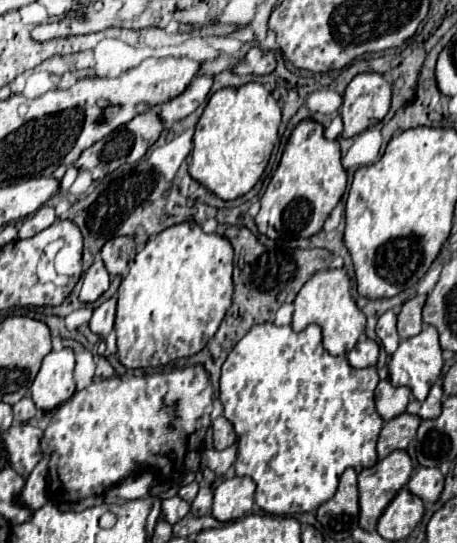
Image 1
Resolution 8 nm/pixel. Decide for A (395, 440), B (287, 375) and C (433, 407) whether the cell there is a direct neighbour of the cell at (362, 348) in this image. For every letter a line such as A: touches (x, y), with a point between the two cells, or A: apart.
A: apart
B: touches (357, 367)
C: apart

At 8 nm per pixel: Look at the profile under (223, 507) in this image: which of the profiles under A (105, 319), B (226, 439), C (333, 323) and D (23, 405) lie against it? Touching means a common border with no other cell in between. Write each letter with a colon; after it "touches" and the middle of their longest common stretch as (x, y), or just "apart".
A: apart
B: apart
C: apart
D: apart

